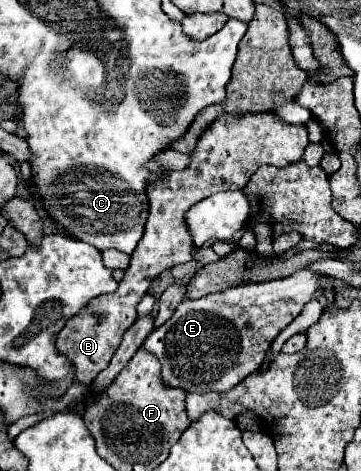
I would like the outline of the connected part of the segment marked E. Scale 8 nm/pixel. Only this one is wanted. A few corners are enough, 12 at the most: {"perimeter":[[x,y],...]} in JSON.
{"perimeter":[[336,279],[184,299],[142,347],[186,393],[230,391]]}

